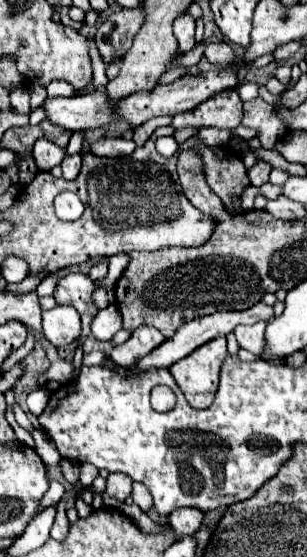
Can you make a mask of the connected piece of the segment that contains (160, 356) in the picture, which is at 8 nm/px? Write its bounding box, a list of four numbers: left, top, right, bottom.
[103,301,273,379]

